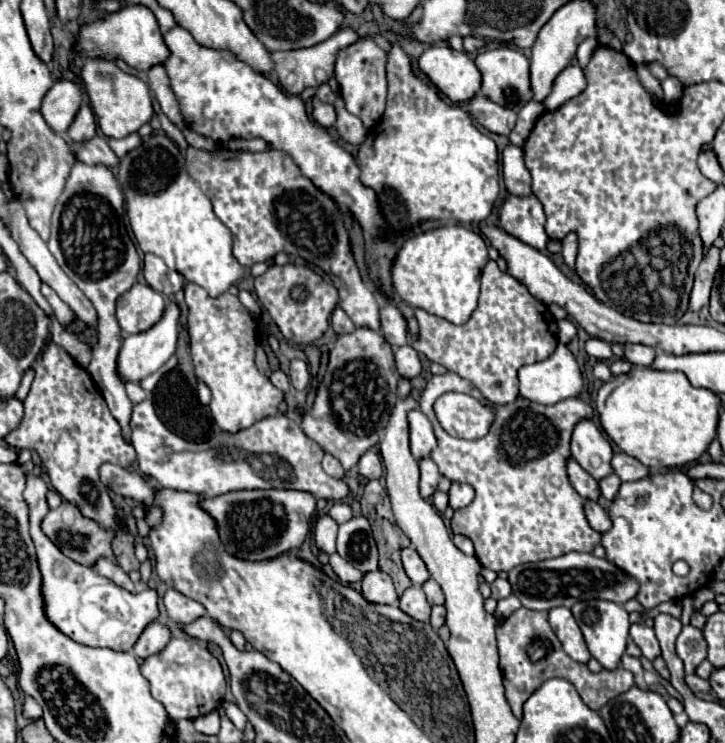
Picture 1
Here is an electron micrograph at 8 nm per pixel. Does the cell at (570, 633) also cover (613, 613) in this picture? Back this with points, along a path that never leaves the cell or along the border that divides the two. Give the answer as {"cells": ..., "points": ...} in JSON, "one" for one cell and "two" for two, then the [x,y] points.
{"cells":"two","points":[[571,609],[584,635],[584,640],[591,657]]}

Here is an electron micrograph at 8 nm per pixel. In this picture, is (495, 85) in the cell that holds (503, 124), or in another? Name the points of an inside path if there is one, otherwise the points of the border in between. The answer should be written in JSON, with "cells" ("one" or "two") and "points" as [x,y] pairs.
{"cells":"two","points":[[480,93],[488,98],[488,100],[492,100],[492,102],[496,102],[496,104],[514,110],[517,113]]}

